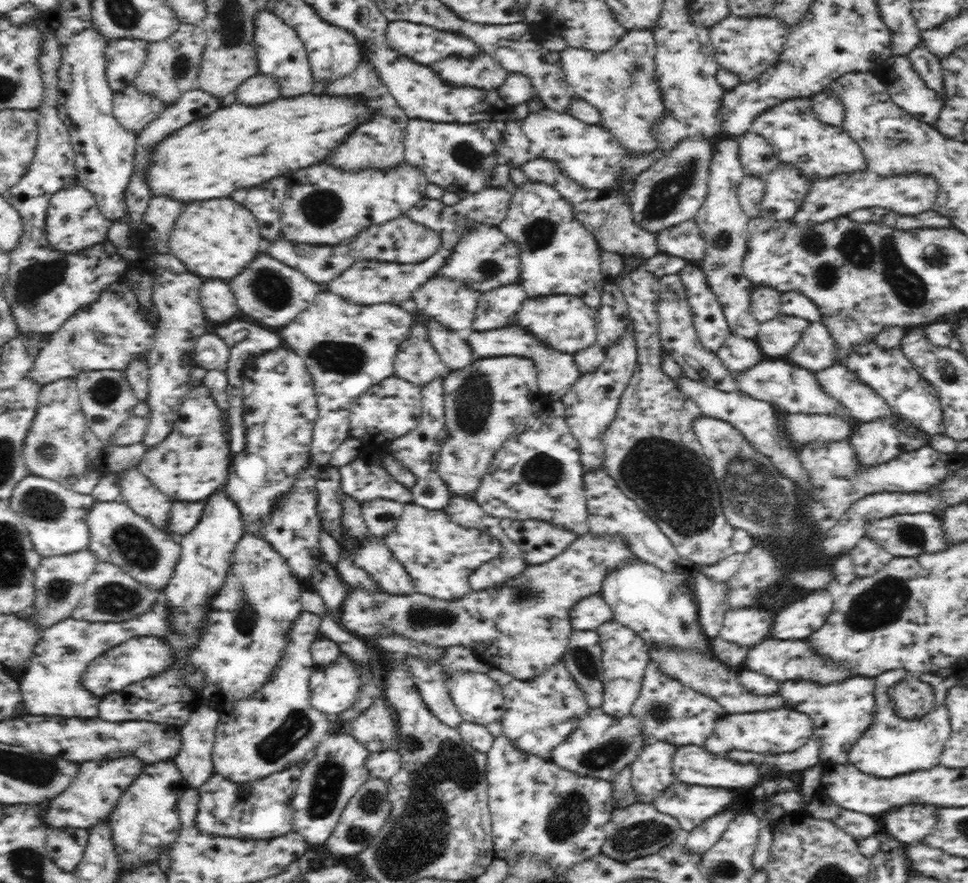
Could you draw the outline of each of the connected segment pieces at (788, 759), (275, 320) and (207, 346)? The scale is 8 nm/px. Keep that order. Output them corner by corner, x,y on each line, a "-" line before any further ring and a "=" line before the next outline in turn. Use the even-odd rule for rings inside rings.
811,737
804,746
788,754
754,754
754,752
726,752
724,756
746,764
772,765
777,770
804,770
814,765
821,764
819,757
819,748
821,742
819,738
=
260,254
254,262
248,264
248,268
244,268
238,276
230,280
230,288
238,303
238,308
246,316
266,326
286,326
294,322
294,318
314,302
322,286
310,280
298,269
270,258
268,254
=
204,334
196,339
193,358
207,371
225,371
229,359
229,348
222,338
218,338
214,334

